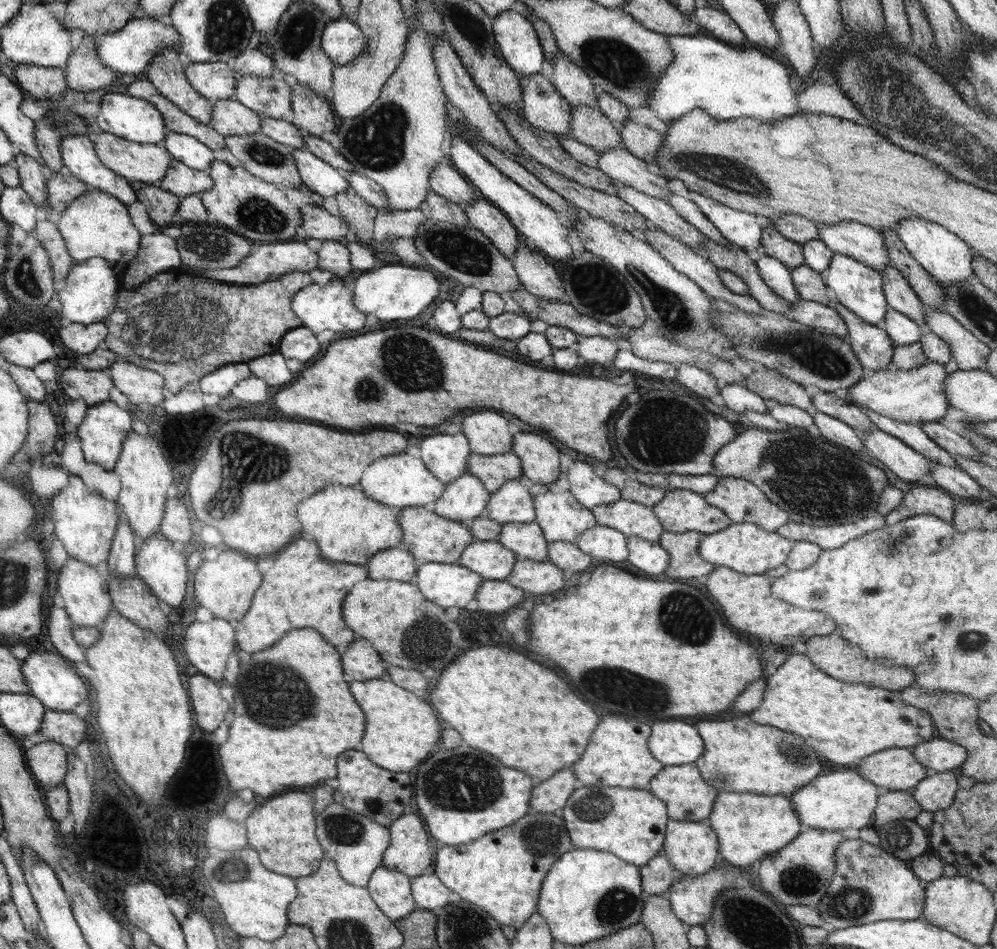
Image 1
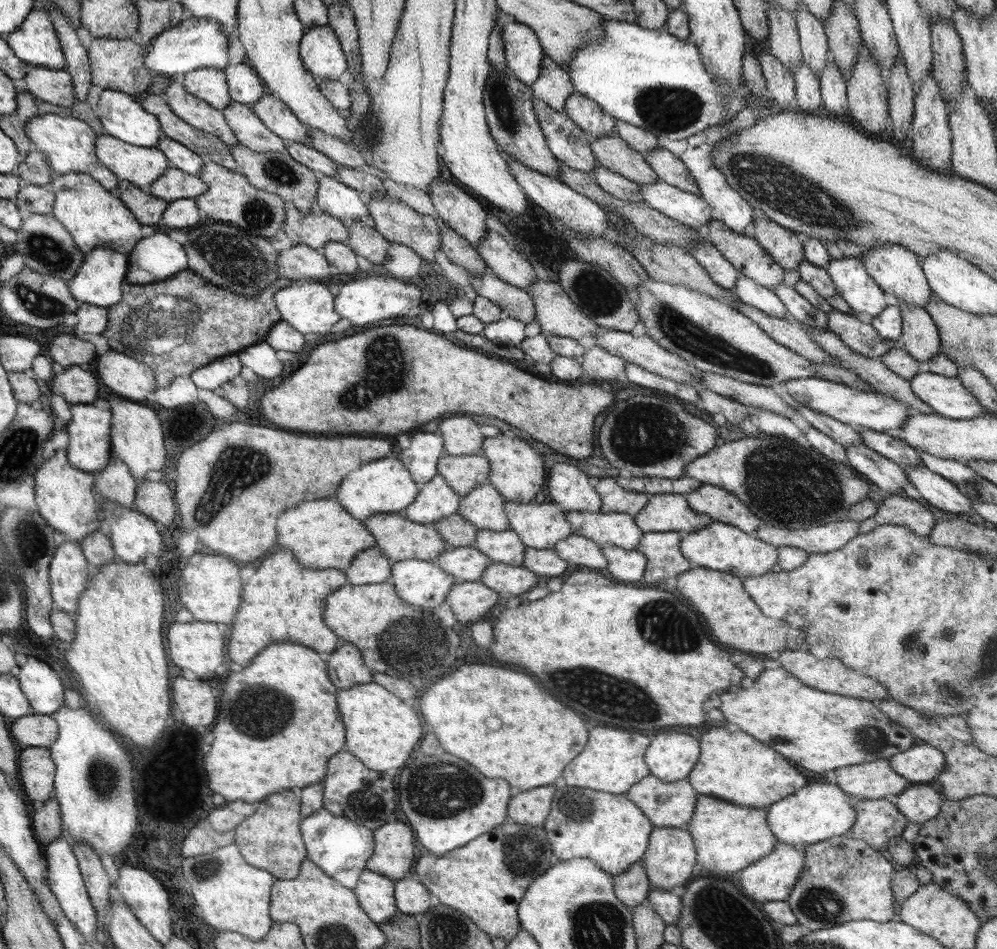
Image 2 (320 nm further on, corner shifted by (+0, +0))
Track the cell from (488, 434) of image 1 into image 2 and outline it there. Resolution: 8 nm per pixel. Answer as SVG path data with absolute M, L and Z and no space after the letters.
M452 416L440 422L438 433L444 438L445 452L453 456L482 455L484 436L470 416Z

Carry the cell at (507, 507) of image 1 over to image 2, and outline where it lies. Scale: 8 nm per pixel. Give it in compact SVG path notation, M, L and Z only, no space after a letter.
M483 484L461 498L457 513L479 530L502 532L509 529L505 502L503 496L491 484Z

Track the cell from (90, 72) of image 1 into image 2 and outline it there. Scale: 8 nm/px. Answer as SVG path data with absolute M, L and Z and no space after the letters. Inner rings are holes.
M95 38L88 49L91 62L92 82L94 86L103 89L125 91L126 94L136 96L138 92L144 92L152 86L152 69L145 62L146 43L141 43L137 38L115 39ZM142 54L142 58L140 58ZM140 66L142 66L142 78L140 78Z

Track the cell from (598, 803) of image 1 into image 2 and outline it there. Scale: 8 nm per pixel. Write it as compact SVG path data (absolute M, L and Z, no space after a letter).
M561 782L543 830L559 862L590 858L602 871L617 875L641 862L654 825L625 794L581 789Z

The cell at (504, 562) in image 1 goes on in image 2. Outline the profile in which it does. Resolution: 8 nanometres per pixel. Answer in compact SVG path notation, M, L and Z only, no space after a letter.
M456 547L446 549L434 562L453 575L458 582L476 582L481 580L485 568L490 566L493 560L476 547Z

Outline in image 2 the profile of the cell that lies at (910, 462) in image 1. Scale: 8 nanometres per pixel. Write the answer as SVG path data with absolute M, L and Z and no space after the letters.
M922 464L918 467L902 467L909 482L915 486L923 496L925 504L940 508L953 517L973 510L973 499L962 494L958 487L939 474L928 470Z

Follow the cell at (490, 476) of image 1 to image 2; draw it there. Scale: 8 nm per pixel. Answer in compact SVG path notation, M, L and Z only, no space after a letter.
M446 453L438 460L437 474L443 476L446 482L453 487L453 491L463 497L465 494L476 489L477 486L488 484L490 460L486 459L484 455L453 456Z

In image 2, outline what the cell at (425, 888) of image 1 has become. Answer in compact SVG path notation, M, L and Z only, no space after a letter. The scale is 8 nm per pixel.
M417 877L396 882L396 905L400 913L415 916L425 913L438 903L438 898Z

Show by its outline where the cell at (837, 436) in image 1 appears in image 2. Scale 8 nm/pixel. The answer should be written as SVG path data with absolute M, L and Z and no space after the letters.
M863 442L845 446L847 469L860 472L864 479L876 484L889 495L896 495L909 482L904 468L870 450Z

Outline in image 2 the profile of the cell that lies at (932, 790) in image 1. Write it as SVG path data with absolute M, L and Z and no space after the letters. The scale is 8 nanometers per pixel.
M919 783L898 795L896 808L907 818L908 823L923 824L938 816L943 795L930 787L930 784Z

